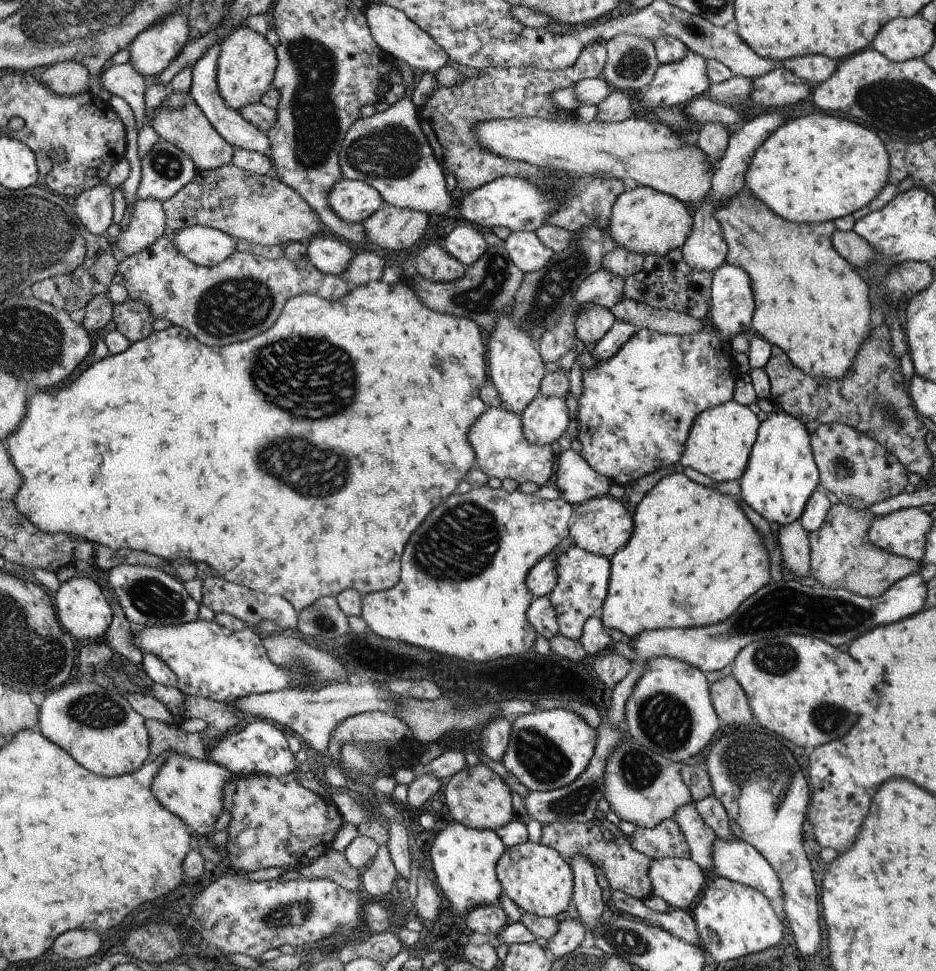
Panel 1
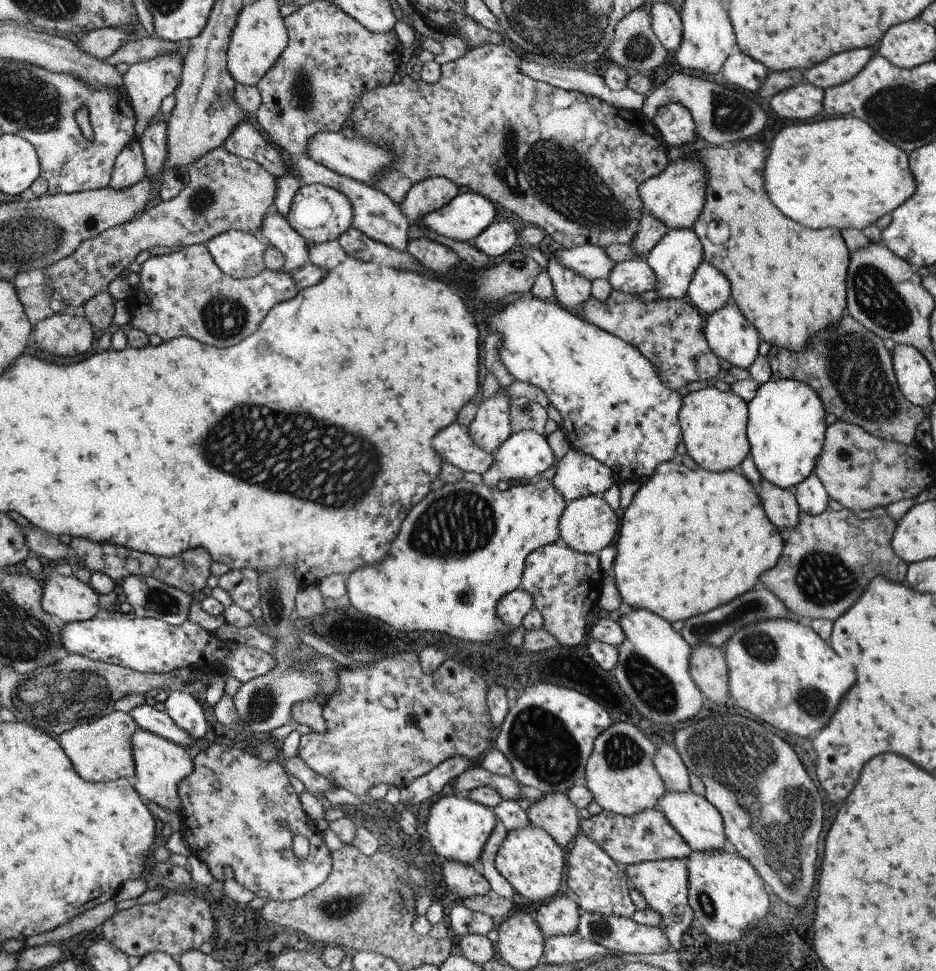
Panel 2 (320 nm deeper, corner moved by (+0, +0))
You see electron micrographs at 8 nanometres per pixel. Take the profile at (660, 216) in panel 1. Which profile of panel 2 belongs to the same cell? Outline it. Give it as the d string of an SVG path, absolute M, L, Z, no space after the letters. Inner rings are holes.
M696 155L670 161L668 167L640 187L644 211L658 218L667 229L691 229L702 213L707 188L707 169Z

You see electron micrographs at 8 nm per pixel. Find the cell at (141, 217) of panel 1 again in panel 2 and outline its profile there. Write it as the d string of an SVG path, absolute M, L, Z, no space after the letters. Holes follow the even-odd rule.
M166 121L151 123L144 130L139 143L146 161L146 176L148 178L160 176L164 162L166 162L166 156L168 156Z

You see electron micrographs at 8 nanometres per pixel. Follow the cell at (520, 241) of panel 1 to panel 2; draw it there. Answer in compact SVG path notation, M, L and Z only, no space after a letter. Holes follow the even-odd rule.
M583 245L550 253L563 266L592 282L610 277L616 264L605 254L605 249L595 245Z

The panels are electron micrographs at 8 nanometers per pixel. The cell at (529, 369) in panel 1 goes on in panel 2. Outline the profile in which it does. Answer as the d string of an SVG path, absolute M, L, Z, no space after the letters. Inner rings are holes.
M500 388L496 394L487 399L479 399L478 412L472 424L468 426L472 434L472 442L484 452L493 454L511 437L512 420L510 420L511 390Z

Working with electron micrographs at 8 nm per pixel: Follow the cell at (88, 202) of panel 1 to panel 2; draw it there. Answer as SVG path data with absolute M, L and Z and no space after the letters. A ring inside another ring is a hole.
M134 140L128 144L123 152L120 152L115 162L114 175L108 188L114 190L126 190L132 188L134 184L140 183L147 175L146 161L139 141Z

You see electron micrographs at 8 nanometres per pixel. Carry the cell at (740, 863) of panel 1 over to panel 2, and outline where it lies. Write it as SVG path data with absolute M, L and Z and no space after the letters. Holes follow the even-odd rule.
M667 791L657 801L658 808L668 823L684 838L692 851L716 851L723 849L726 838L720 812L705 798L691 791Z

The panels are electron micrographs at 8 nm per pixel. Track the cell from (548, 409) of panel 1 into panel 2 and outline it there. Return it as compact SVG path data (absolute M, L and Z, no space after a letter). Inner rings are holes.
M534 430L514 432L493 454L496 464L483 475L489 489L500 481L532 480L554 464L551 445Z

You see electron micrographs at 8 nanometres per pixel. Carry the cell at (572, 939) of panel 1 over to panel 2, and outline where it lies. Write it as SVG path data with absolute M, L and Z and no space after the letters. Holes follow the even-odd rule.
M566 895L554 896L536 909L536 920L544 936L568 935L578 929L580 914L577 902Z

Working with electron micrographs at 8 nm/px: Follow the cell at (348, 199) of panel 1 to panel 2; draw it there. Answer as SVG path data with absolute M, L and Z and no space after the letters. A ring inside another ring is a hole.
M312 184L301 186L296 192L290 212L286 216L288 225L296 230L308 244L322 244L337 240L352 227L355 209L348 196L327 185Z

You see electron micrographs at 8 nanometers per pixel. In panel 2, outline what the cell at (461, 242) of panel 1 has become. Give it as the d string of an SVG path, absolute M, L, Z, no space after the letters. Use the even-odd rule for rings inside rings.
M508 222L493 223L475 240L476 250L491 260L507 255L509 251L518 246L518 229Z

